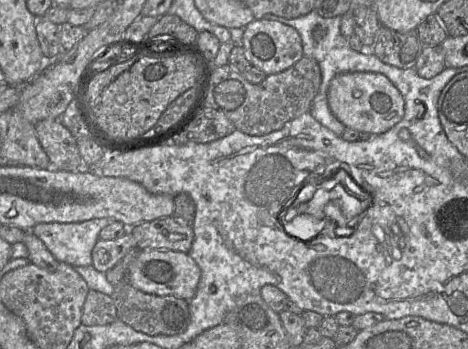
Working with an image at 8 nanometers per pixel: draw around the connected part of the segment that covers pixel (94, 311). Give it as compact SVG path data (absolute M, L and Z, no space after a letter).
M89 290L82 308L81 323L85 326L107 325L117 319L117 309L111 296Z

